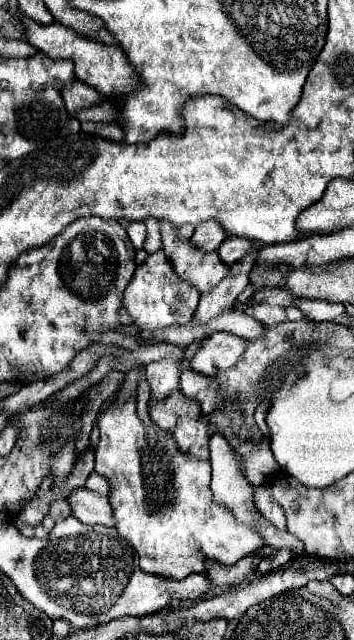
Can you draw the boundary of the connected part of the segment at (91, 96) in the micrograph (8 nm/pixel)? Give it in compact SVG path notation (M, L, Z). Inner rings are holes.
M81 81L65 83L65 85L61 85L59 91L61 91L61 97L67 105L69 115L73 115L77 109L85 109L89 105L101 103L101 95L97 93L97 89L89 87L87 83L81 83Z

